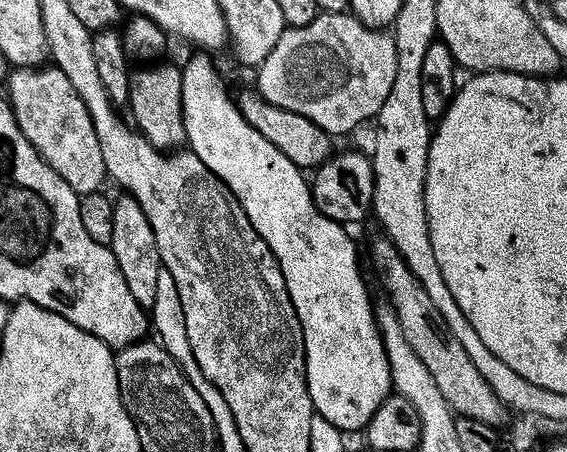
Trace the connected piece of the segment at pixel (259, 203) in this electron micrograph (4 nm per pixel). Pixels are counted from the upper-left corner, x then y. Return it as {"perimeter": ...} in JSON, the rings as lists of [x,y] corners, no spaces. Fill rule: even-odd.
{"perimeter":[[[191,57],[187,61],[187,66],[183,65],[181,70],[183,74],[183,82],[181,83],[183,123],[186,133],[185,141],[190,152],[195,153],[197,159],[201,159],[201,163],[205,163],[205,167],[209,167],[209,171],[213,171],[213,175],[217,175],[221,179],[221,183],[225,183],[225,187],[229,187],[229,191],[233,191],[233,195],[241,203],[245,215],[249,215],[249,223],[253,223],[257,235],[261,235],[261,239],[265,239],[265,243],[269,243],[269,251],[273,251],[273,255],[281,267],[281,275],[285,275],[285,287],[289,291],[289,299],[293,299],[293,307],[297,311],[297,319],[301,323],[301,331],[303,332],[303,358],[305,359],[303,371],[307,374],[307,390],[311,396],[312,410],[318,416],[329,419],[329,423],[333,423],[340,431],[348,431],[347,429],[362,430],[369,423],[371,416],[377,411],[377,407],[381,407],[384,399],[392,396],[393,386],[391,372],[389,371],[389,359],[383,346],[383,337],[379,334],[379,326],[375,323],[376,306],[371,305],[371,297],[367,294],[367,285],[363,282],[362,271],[359,270],[359,253],[355,250],[350,235],[347,234],[350,232],[340,225],[338,221],[329,219],[319,213],[319,208],[316,207],[314,199],[311,198],[311,186],[304,170],[298,169],[285,154],[277,151],[277,147],[273,143],[269,143],[269,139],[265,139],[265,135],[261,135],[261,131],[254,129],[244,119],[238,104],[233,100],[232,94],[231,97],[227,94],[222,79],[215,74],[215,65],[209,58]]]}

